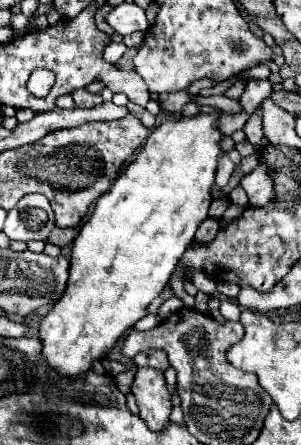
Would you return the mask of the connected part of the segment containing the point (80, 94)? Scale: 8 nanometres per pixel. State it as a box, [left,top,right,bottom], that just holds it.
[72,90,102,108]

